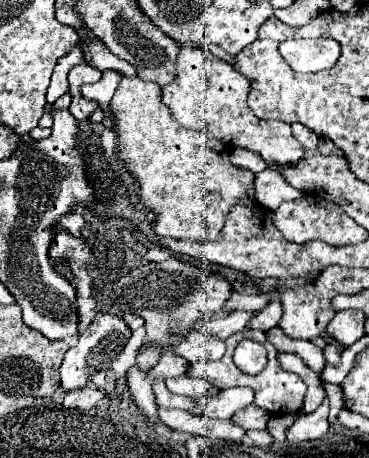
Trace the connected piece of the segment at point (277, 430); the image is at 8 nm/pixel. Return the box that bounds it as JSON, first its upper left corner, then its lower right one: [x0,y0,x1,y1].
[268,414,296,442]

